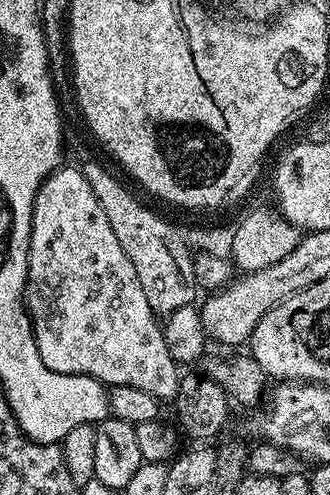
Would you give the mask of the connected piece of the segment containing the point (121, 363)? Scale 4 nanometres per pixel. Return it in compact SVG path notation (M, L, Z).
M60 167L50 173L43 181L43 186L37 191L33 203L33 219L31 220L31 238L29 239L29 259L27 260L27 287L25 304L35 331L37 351L41 355L41 363L54 373L66 373L76 377L92 377L102 381L104 385L128 385L139 387L141 391L149 391L161 403L174 402L178 395L180 366L169 355L169 347L163 338L163 326L160 318L149 307L149 299L145 299L145 291L141 291L141 279L137 279L137 271L133 271L133 263L129 263L129 255L121 251L121 243L117 243L117 235L113 235L113 227L109 227L109 219L105 211L101 211L101 203L97 195L93 195L93 187L85 179L82 168L66 169Z

